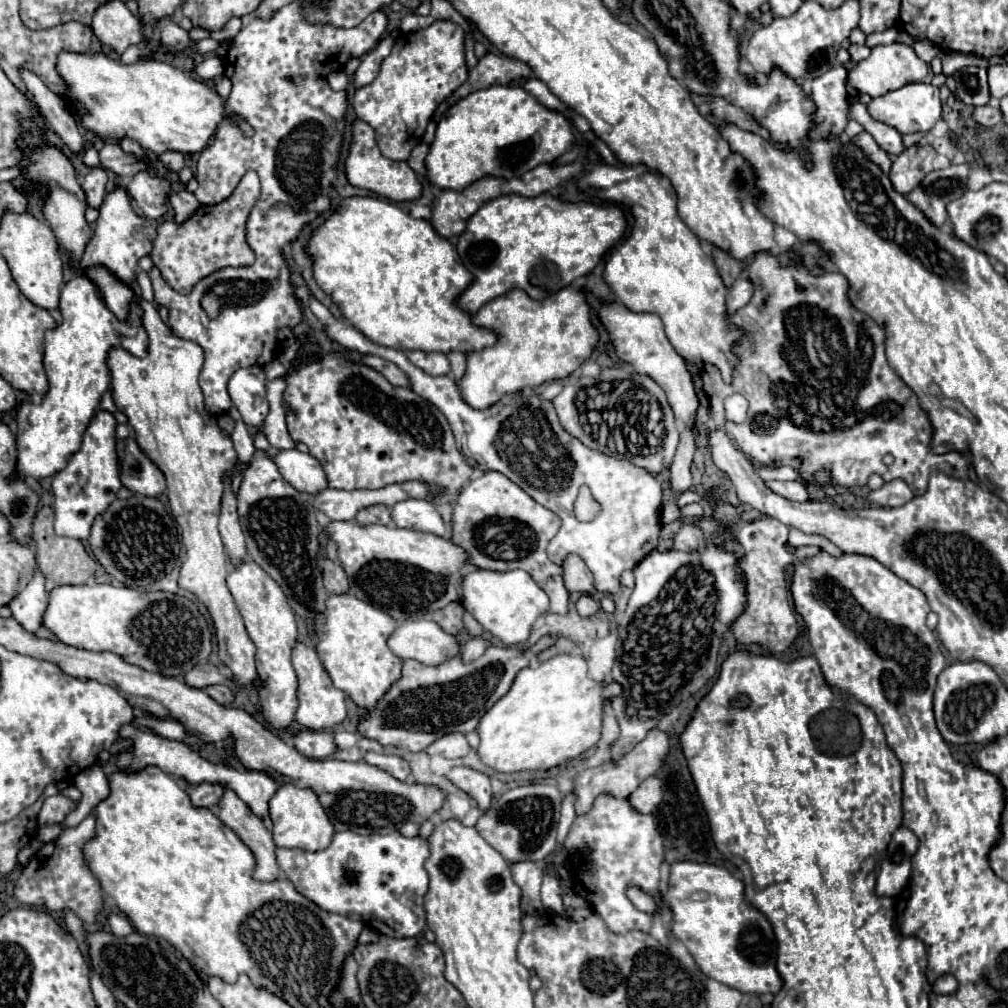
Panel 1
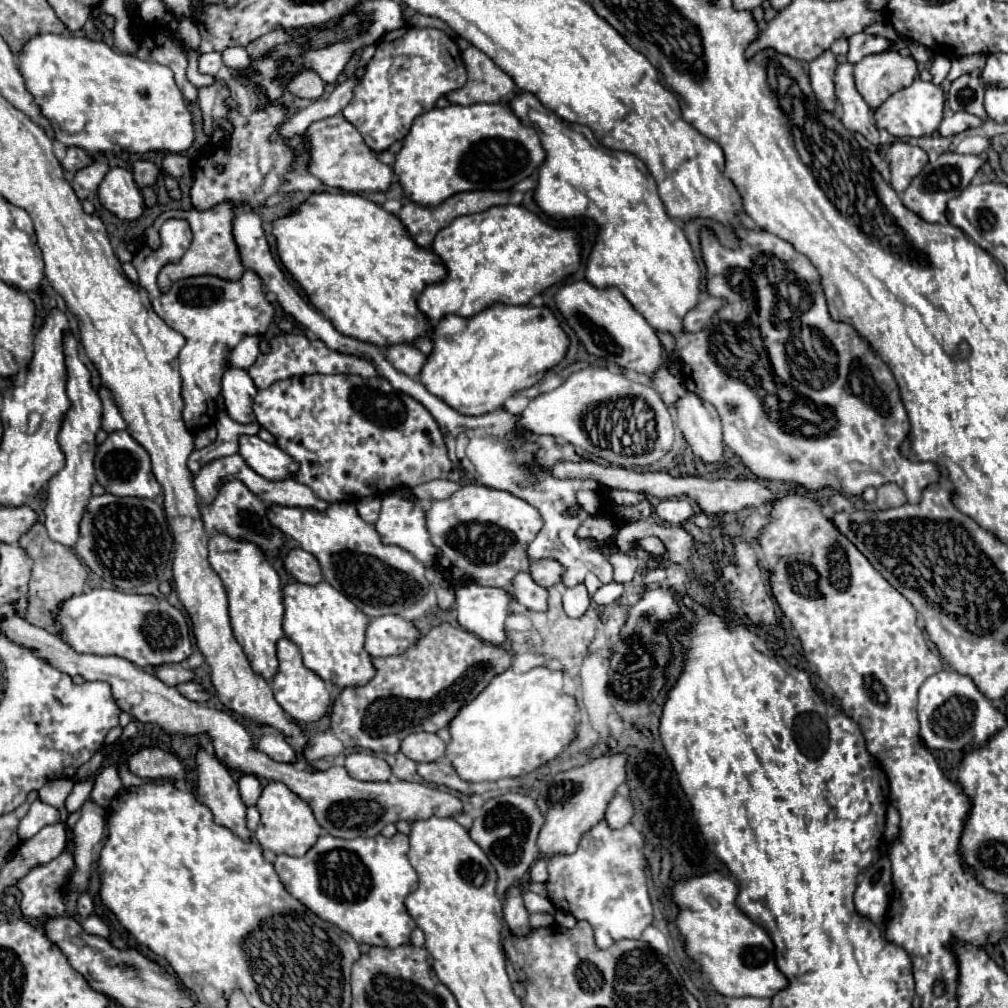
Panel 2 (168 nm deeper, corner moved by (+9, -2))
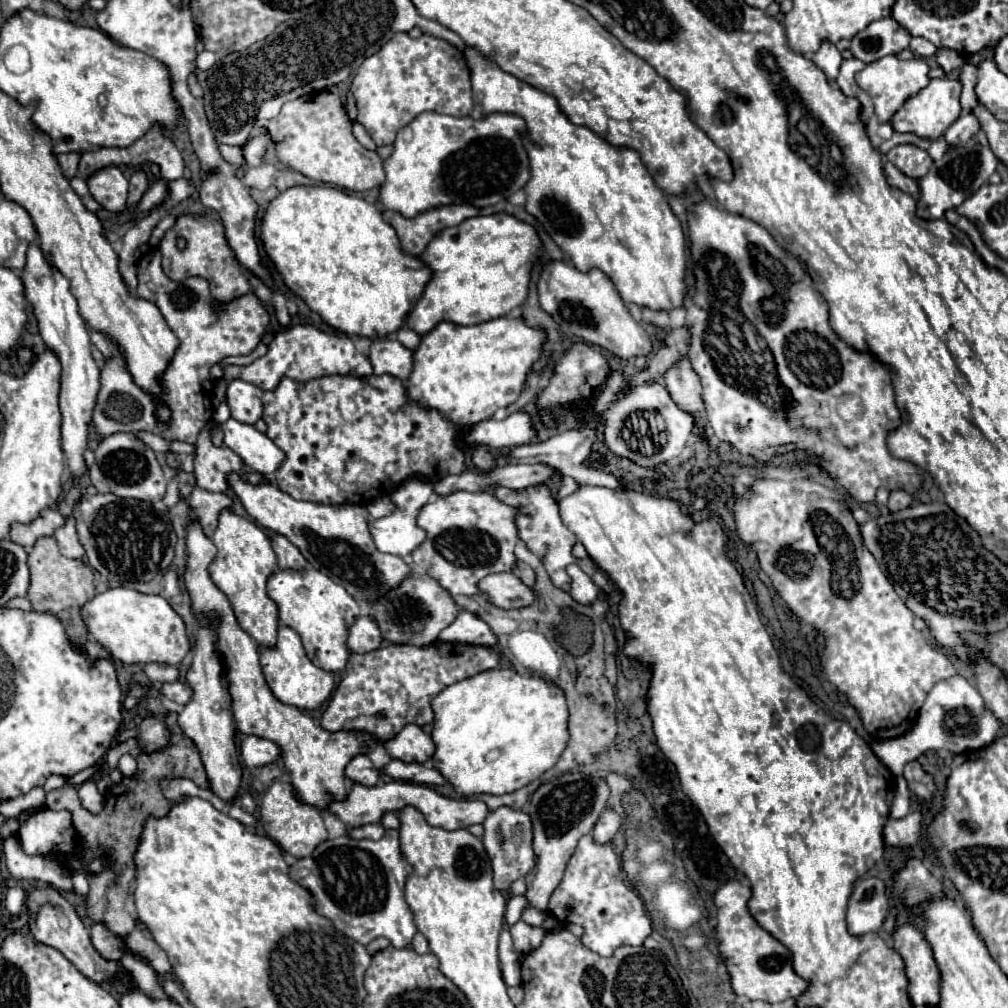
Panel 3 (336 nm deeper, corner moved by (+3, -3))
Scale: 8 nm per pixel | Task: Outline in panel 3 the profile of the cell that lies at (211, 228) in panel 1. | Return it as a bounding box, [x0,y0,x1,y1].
[160,216,250,304]

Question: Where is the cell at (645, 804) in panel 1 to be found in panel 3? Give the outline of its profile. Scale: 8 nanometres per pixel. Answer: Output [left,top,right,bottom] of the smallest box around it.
[592,808,624,844]

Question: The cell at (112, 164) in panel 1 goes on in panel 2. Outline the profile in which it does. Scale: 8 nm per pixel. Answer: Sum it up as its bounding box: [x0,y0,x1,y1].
[62,147,92,173]

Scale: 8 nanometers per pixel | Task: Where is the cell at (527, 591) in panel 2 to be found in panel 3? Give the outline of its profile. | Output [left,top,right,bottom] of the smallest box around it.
[478,572,534,610]

